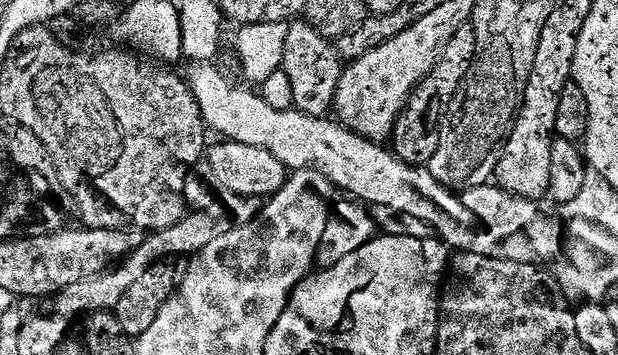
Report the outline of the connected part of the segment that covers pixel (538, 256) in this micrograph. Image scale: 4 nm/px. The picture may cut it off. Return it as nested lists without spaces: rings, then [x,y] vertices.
[[[196,64],[191,67],[192,71],[186,74],[186,81],[189,89],[192,90],[192,95],[196,98],[196,103],[200,109],[200,115],[204,118],[205,127],[209,131],[217,130],[221,139],[229,142],[241,142],[242,144],[250,144],[254,148],[266,148],[266,152],[270,152],[270,156],[278,156],[278,160],[282,160],[282,164],[287,166],[289,171],[295,172],[298,170],[313,169],[323,174],[337,191],[345,190],[345,195],[351,196],[355,201],[361,204],[367,204],[369,207],[374,206],[389,206],[397,209],[398,212],[407,212],[409,216],[415,216],[417,220],[426,220],[426,224],[430,224],[430,228],[437,234],[453,251],[463,252],[465,254],[477,254],[478,256],[490,256],[498,260],[514,260],[515,262],[535,262],[537,264],[548,264],[548,261],[555,256],[556,253],[561,253],[562,242],[560,246],[560,226],[547,214],[546,211],[540,210],[541,203],[530,198],[519,198],[510,192],[501,190],[499,185],[489,184],[487,186],[479,186],[478,188],[470,188],[453,192],[448,190],[442,184],[438,184],[438,180],[434,180],[434,176],[424,166],[411,166],[402,161],[402,159],[393,154],[387,145],[379,142],[372,142],[369,138],[363,138],[361,134],[355,134],[353,130],[341,124],[339,121],[333,120],[331,117],[315,118],[314,116],[306,116],[298,109],[279,110],[278,108],[270,108],[270,104],[266,104],[266,100],[262,100],[259,93],[248,90],[243,90],[240,86],[235,86],[226,75],[220,70],[215,70],[215,65],[212,64]]]

